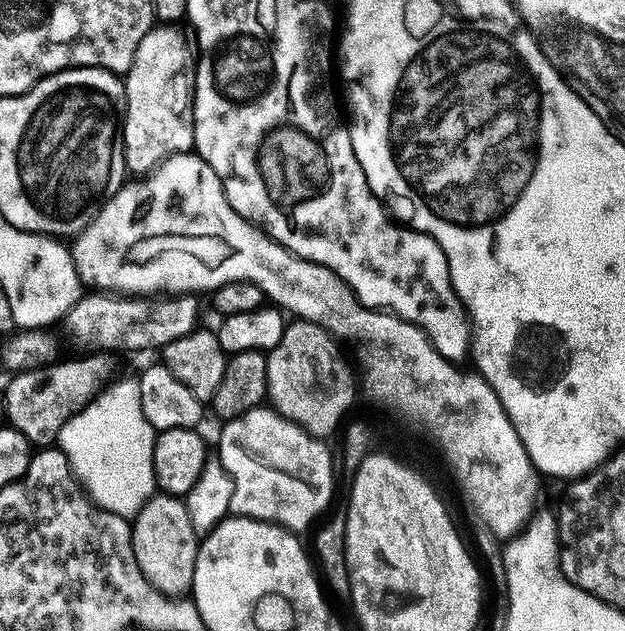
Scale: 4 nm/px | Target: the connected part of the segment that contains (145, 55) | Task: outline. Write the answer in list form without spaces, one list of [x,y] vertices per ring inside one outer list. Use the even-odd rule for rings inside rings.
[[[153,26],[138,42],[134,62],[123,77],[124,167],[129,173],[147,174],[163,160],[194,148],[192,121],[192,90],[194,87],[194,60],[188,57],[190,44],[176,26]]]

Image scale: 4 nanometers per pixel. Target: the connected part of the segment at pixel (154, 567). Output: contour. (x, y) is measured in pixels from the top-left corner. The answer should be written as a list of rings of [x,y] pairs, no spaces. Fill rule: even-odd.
[[[153,494],[136,513],[131,526],[134,558],[138,558],[138,566],[144,577],[170,598],[180,598],[191,593],[200,540],[194,526],[190,526],[190,514],[183,499],[179,496]]]

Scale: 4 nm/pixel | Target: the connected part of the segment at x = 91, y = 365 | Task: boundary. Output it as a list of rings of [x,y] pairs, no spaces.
[[[107,355],[88,356],[85,360],[66,360],[48,364],[45,368],[35,368],[29,372],[17,372],[12,381],[4,388],[4,412],[8,415],[7,423],[16,428],[33,446],[52,446],[57,443],[60,428],[73,413],[79,412],[97,392],[105,387],[104,375],[108,372]]]

